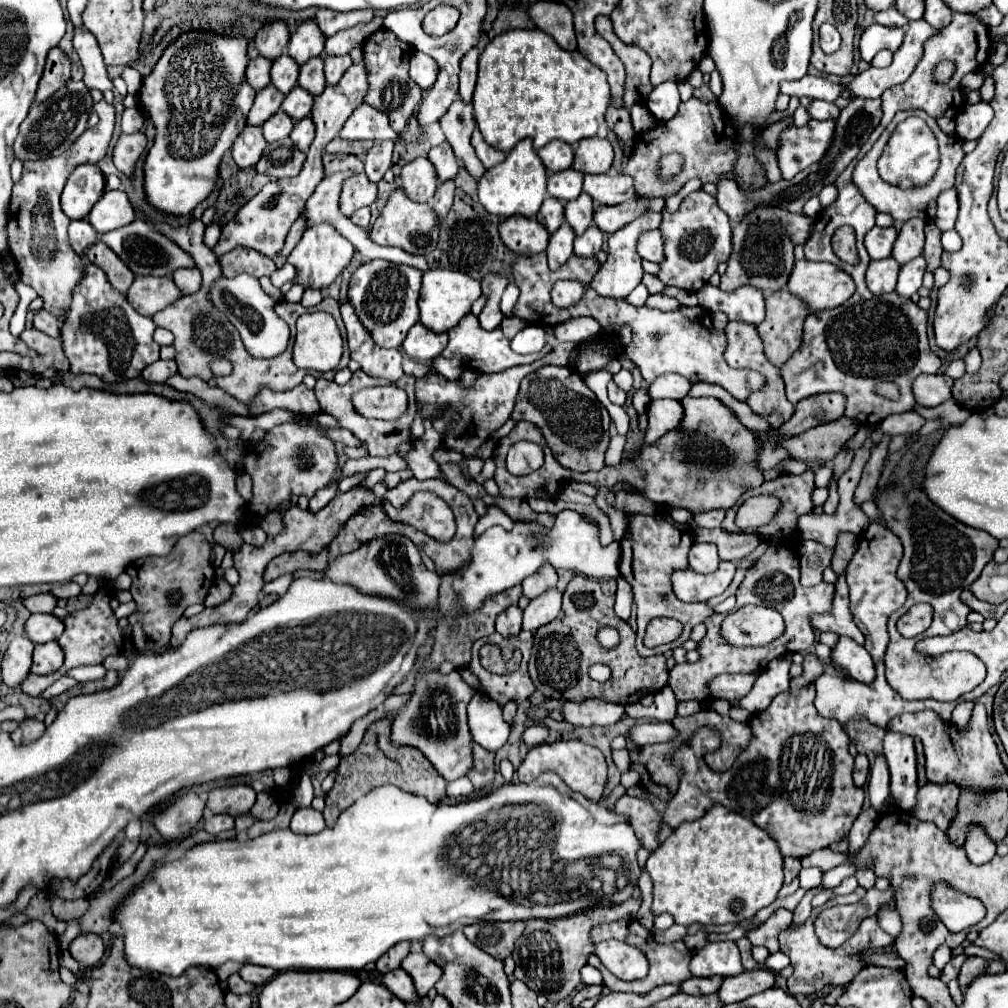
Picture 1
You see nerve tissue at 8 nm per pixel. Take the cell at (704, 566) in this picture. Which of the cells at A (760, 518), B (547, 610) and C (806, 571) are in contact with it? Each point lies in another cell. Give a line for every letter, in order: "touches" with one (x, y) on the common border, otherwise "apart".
A: apart
B: apart
C: apart

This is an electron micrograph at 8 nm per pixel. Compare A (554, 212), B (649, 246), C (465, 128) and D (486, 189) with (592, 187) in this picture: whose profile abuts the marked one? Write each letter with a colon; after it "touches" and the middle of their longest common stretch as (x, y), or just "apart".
A: apart
B: apart
C: apart
D: apart

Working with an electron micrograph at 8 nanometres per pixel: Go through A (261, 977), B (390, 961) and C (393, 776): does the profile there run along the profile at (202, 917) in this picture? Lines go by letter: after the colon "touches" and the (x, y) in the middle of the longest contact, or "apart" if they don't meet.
A: touches (261, 965)
B: touches (392, 946)
C: touches (378, 787)

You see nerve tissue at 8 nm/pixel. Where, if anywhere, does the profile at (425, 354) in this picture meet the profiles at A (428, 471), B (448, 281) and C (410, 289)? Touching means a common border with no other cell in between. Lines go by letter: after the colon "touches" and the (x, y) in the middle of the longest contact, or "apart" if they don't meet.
A: apart
B: touches (432, 330)
C: touches (407, 332)

